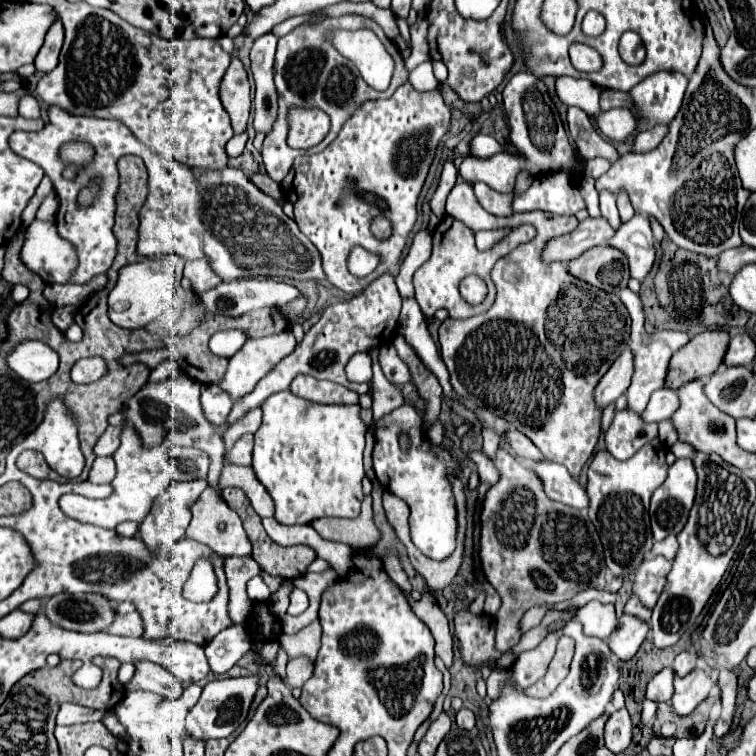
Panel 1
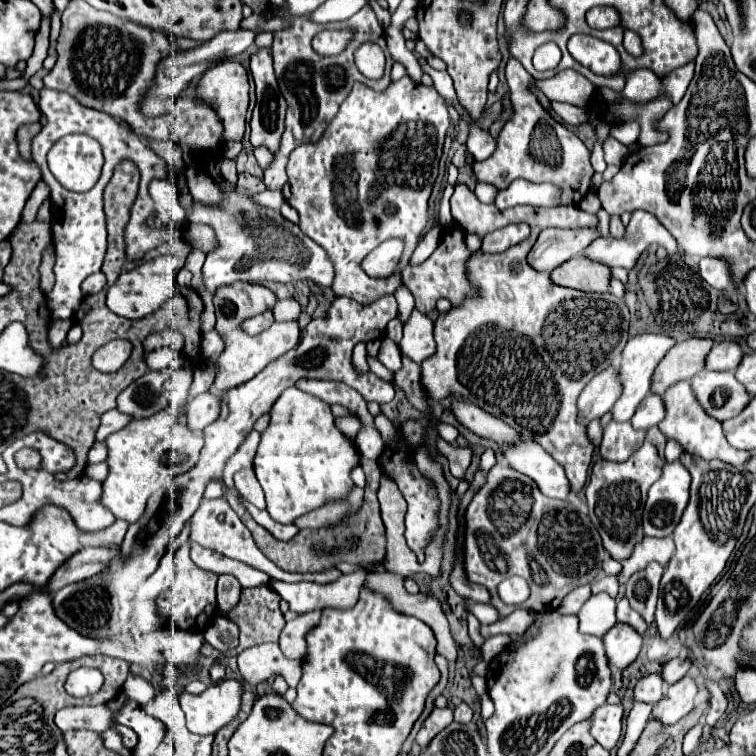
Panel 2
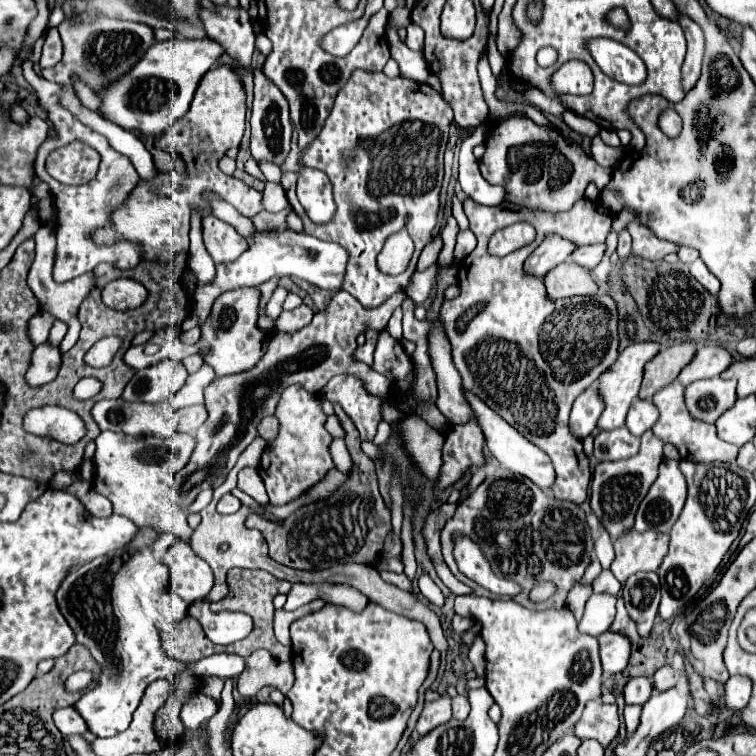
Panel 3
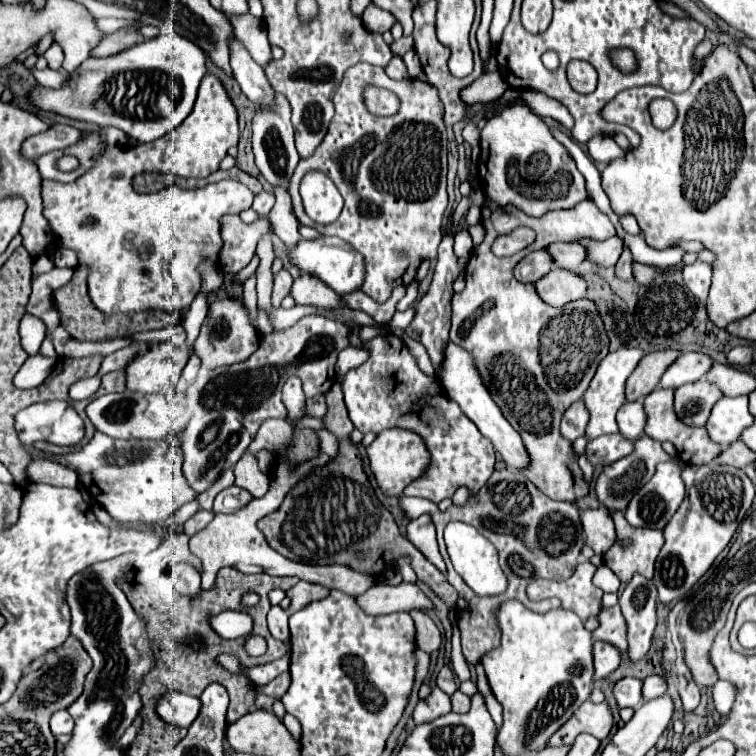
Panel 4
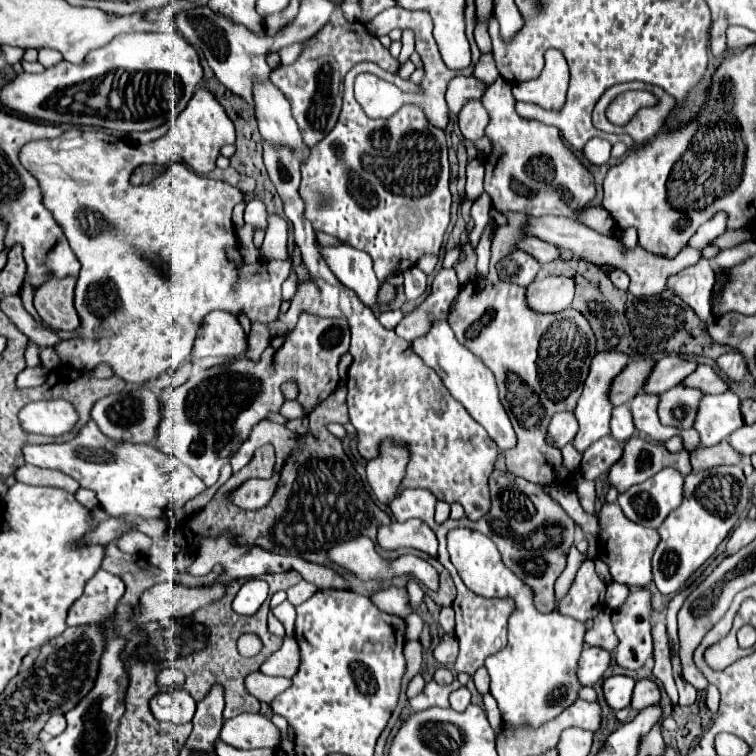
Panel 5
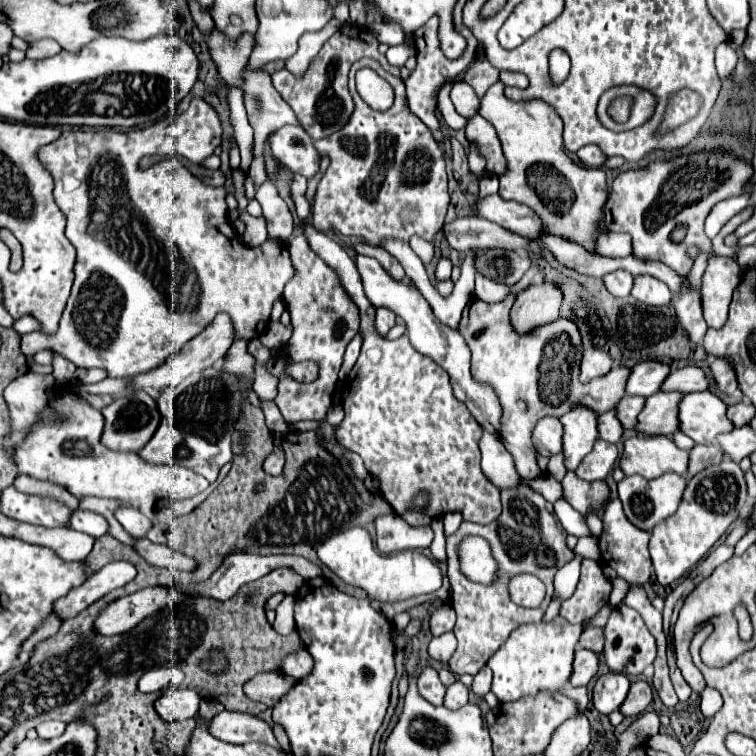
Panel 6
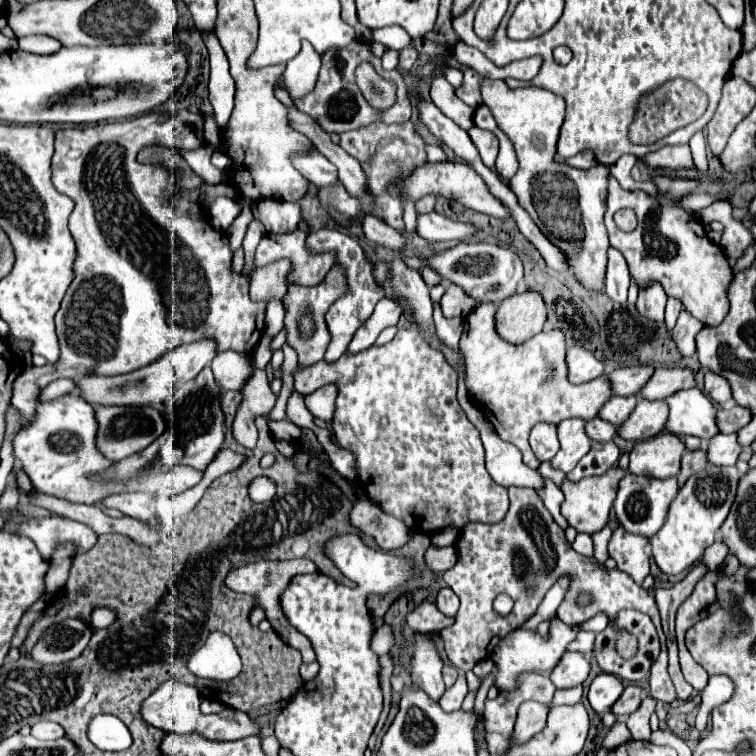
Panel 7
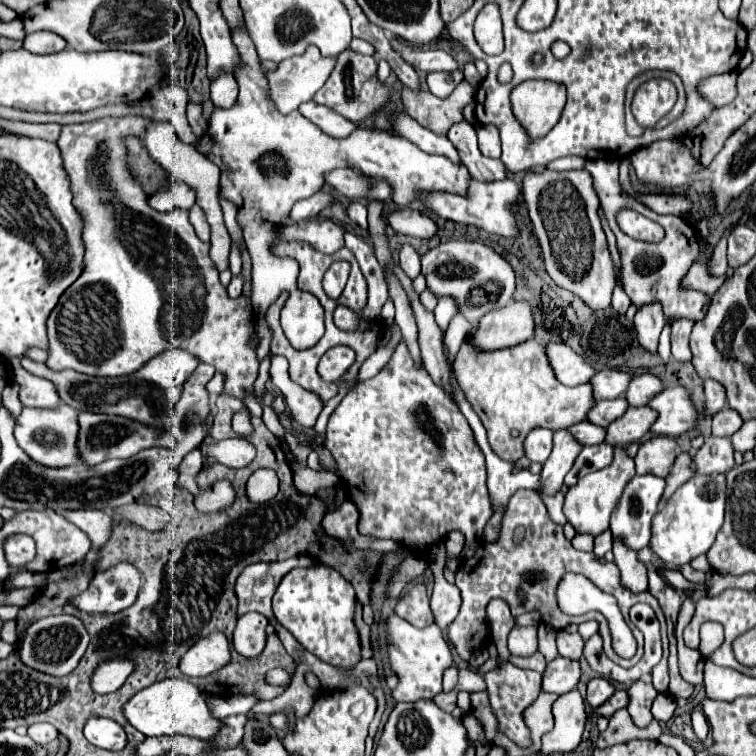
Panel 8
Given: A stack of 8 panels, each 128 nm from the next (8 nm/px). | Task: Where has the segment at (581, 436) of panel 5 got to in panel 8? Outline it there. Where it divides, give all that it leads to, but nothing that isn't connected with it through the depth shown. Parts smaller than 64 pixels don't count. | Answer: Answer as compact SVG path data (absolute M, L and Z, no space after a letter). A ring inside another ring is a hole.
M564 342L548 344L548 358L562 384L586 384L596 374L596 370ZM556 430L554 432L554 450L550 458L542 466L542 486L548 494L560 490L566 472L572 468L576 456L580 454L582 444L568 432L568 430Z

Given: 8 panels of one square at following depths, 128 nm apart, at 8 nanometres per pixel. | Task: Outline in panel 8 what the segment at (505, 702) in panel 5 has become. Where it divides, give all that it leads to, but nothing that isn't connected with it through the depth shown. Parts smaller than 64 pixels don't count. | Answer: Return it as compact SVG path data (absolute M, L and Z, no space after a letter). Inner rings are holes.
M512 628L508 634L508 650L512 656L532 656L538 650L536 628Z

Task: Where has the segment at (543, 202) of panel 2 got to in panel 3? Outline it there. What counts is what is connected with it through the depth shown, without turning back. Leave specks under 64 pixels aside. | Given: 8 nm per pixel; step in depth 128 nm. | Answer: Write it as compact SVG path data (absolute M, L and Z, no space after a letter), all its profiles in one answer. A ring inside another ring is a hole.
M480 124L460 146L460 176L458 182L468 198L484 206L500 206L506 200L506 190L502 186L488 184L478 172L476 158L472 154L474 146L484 144L486 140L486 124Z

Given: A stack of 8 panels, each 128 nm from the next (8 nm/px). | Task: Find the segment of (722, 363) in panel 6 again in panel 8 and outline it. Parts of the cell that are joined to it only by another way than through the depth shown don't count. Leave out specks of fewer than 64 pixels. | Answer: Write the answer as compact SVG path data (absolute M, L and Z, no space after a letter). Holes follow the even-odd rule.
M704 380L704 394L706 394L706 412L716 414L726 408L726 390L716 380Z

